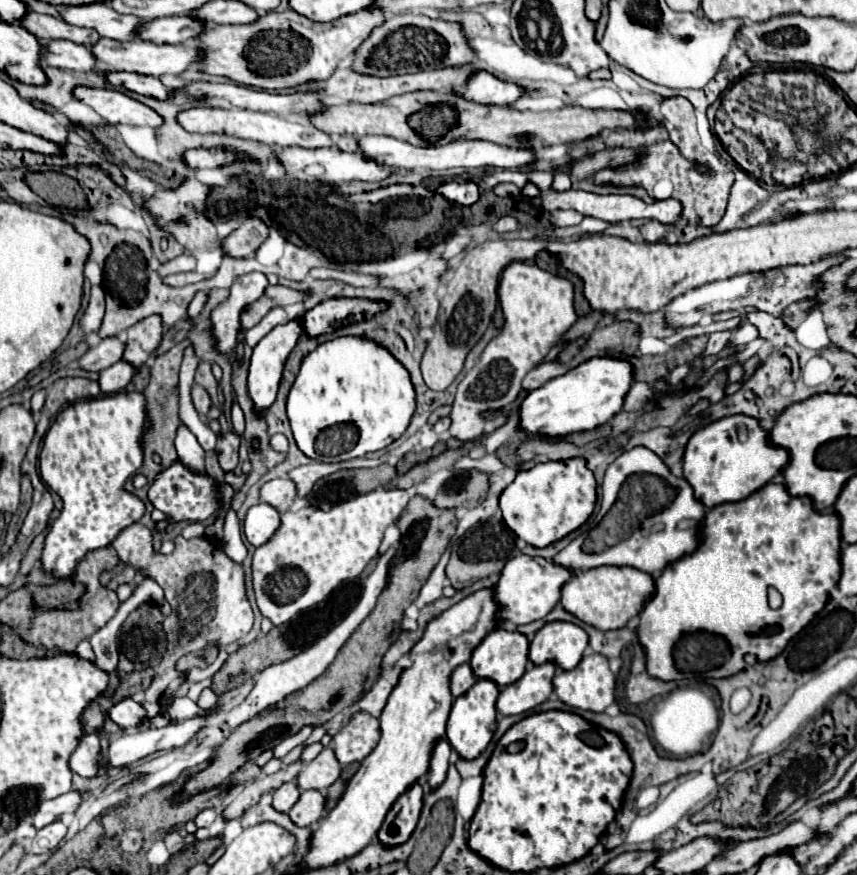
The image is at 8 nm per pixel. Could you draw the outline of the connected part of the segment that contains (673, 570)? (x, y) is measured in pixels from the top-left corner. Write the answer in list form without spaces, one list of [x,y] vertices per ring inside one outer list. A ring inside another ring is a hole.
[[[767,483],[765,487],[761,487],[747,499],[741,499],[739,503],[723,503],[719,507],[709,509],[709,513],[705,517],[705,525],[701,527],[701,543],[699,543],[697,551],[693,551],[691,555],[685,555],[679,561],[665,567],[663,575],[655,581],[655,595],[651,597],[651,601],[645,605],[645,609],[641,613],[641,623],[637,627],[637,633],[639,633],[641,645],[645,647],[647,671],[653,677],[663,679],[663,681],[685,681],[685,683],[695,685],[695,683],[701,683],[707,679],[731,677],[731,675],[747,669],[747,663],[743,657],[751,651],[751,647],[757,647],[757,643],[763,643],[763,647],[771,647],[771,659],[777,657],[785,649],[785,645],[825,607],[825,603],[829,599],[829,591],[837,585],[839,575],[841,575],[841,521],[839,521],[839,515],[815,511],[813,501],[809,497],[791,497],[789,491],[785,489],[785,485]],[[769,587],[775,587],[783,595],[783,605],[777,611],[773,611],[767,605],[767,589]],[[691,635],[697,635],[695,651],[685,651],[689,647],[683,647],[683,645],[679,649],[679,643],[683,643],[683,639],[691,637]]]

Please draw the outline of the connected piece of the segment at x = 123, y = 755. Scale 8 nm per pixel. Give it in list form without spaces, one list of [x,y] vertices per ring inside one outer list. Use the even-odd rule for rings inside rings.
[[[209,713],[185,719],[181,723],[171,721],[167,727],[161,729],[143,729],[125,733],[117,741],[111,741],[107,749],[107,763],[111,767],[129,767],[151,753],[181,747],[193,735],[197,735],[199,729],[203,729],[207,723],[209,723]]]

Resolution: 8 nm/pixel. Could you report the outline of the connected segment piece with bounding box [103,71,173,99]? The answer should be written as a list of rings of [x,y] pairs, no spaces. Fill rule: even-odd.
[[[107,71],[107,75],[103,75],[103,77],[115,87],[125,87],[129,91],[149,95],[155,99],[167,99],[169,95],[173,95],[173,89],[165,87],[155,77],[147,77],[147,75],[139,75],[139,73],[111,73],[111,71]]]

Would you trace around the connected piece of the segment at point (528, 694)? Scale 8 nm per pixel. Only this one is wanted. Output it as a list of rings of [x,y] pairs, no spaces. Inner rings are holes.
[[[543,663],[543,665],[529,665],[525,675],[501,689],[501,695],[497,699],[497,709],[503,715],[519,715],[525,713],[551,695],[551,679],[555,675],[555,665],[553,663]]]

